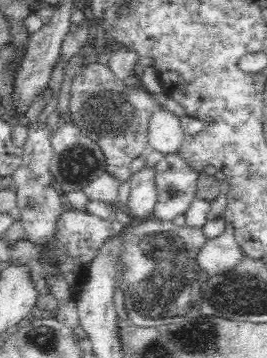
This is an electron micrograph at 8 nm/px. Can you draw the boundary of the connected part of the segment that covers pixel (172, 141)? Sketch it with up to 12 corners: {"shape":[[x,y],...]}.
{"shape":[[155,108],[149,150],[174,154],[183,143],[179,118]]}

